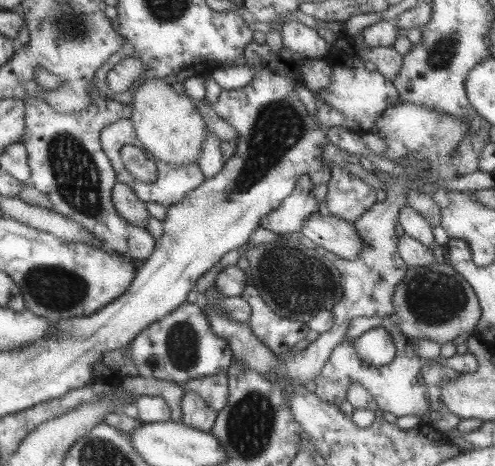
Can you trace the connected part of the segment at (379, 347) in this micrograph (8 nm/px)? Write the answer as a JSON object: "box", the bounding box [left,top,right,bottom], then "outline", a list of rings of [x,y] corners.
{"box":[353,327,396,367],"outline":[[[381,327],[353,339],[353,346],[363,361],[377,367],[391,363],[396,355],[396,345],[392,336],[387,329]]]}

